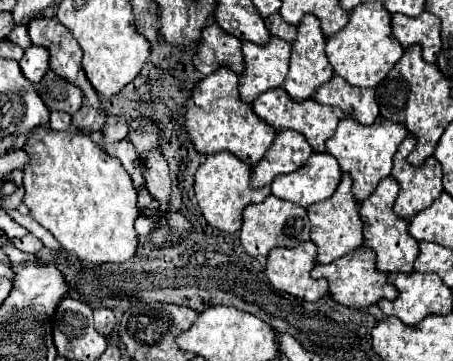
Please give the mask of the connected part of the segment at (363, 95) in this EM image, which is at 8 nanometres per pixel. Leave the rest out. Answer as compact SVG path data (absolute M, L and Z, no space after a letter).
M333 76L327 84L319 86L313 100L319 104L337 106L345 116L353 116L361 124L373 124L379 116L375 90L351 86L347 80L341 80L341 76Z

